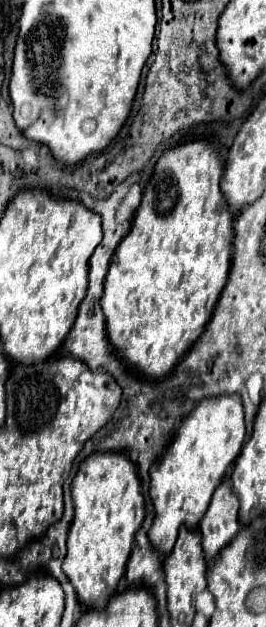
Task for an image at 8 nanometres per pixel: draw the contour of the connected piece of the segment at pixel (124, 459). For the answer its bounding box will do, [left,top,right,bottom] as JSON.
[63,453,145,609]

